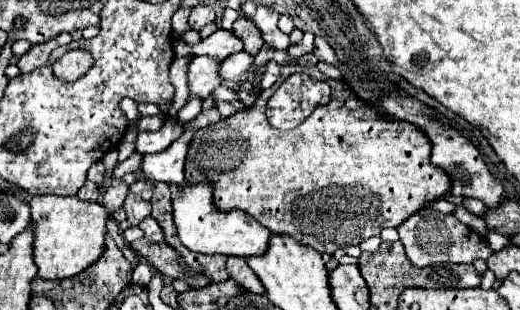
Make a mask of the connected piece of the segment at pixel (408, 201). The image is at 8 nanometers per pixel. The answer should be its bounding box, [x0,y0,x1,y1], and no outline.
[185,65,451,255]

